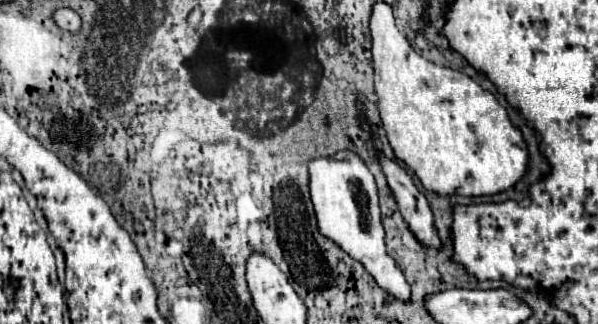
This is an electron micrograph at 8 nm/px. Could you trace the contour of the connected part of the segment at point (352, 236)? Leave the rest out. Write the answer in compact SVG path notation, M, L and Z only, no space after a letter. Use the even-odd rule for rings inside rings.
M344 152L344 158L320 158L308 164L310 172L310 198L316 210L318 230L332 242L336 242L350 258L358 260L394 298L408 300L410 286L396 266L396 262L386 254L384 246L384 228L380 222L380 206L378 206L378 190L374 176L368 172L362 158L354 152Z

